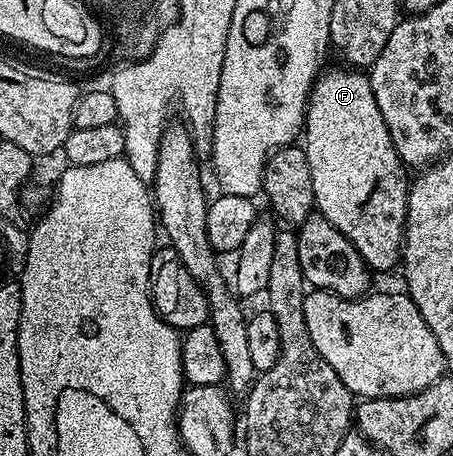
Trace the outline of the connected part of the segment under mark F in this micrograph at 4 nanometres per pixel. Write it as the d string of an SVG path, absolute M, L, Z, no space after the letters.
M363 70L343 71L347 72L324 71L311 85L301 140L307 150L309 170L313 170L313 194L318 215L333 222L333 226L353 242L357 254L361 254L372 273L379 274L389 271L394 264L396 267L403 254L409 172L393 146L393 138L389 138L389 126L385 126L377 98L373 98L370 75Z

